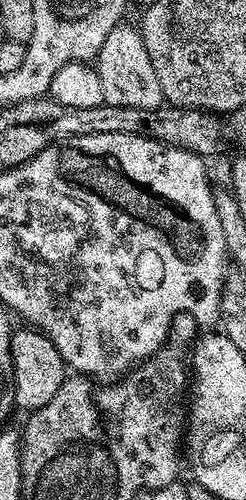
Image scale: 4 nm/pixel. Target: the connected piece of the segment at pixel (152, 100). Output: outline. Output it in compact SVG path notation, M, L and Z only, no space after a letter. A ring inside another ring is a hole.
M138 27L114 28L109 38L105 38L105 46L101 46L93 67L101 78L104 104L157 108L164 103L161 82L157 82L157 73L153 71L153 62L149 62L149 54L145 50L145 42L141 38Z

